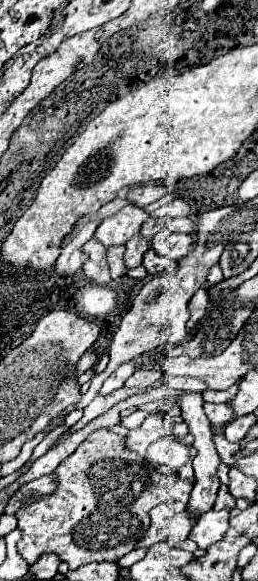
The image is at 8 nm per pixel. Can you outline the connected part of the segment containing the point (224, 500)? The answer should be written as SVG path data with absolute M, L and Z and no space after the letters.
M220 486L220 490L218 490L218 498L216 498L216 504L214 504L214 510L234 508L234 506L236 506L236 500L234 500L232 494L228 492L228 486Z

